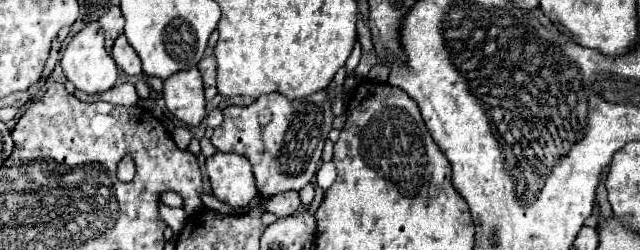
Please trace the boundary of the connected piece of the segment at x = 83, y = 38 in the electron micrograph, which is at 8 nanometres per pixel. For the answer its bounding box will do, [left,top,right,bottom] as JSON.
[62,23,118,95]

